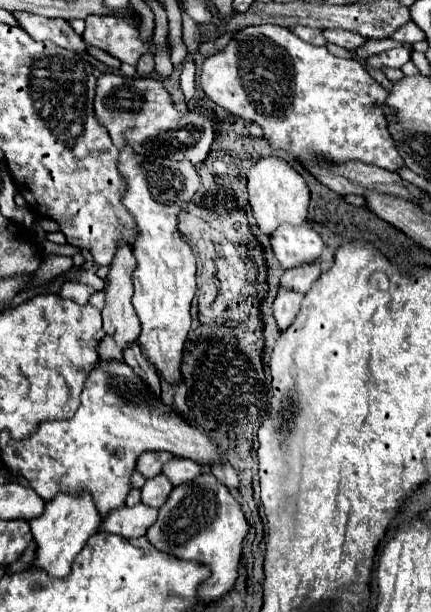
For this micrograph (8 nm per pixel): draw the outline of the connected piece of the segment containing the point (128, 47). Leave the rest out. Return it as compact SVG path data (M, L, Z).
M113 16L85 18L83 38L131 66L137 66L141 54L155 52L153 44L145 44L139 40L139 30L135 26L127 26L125 20Z

